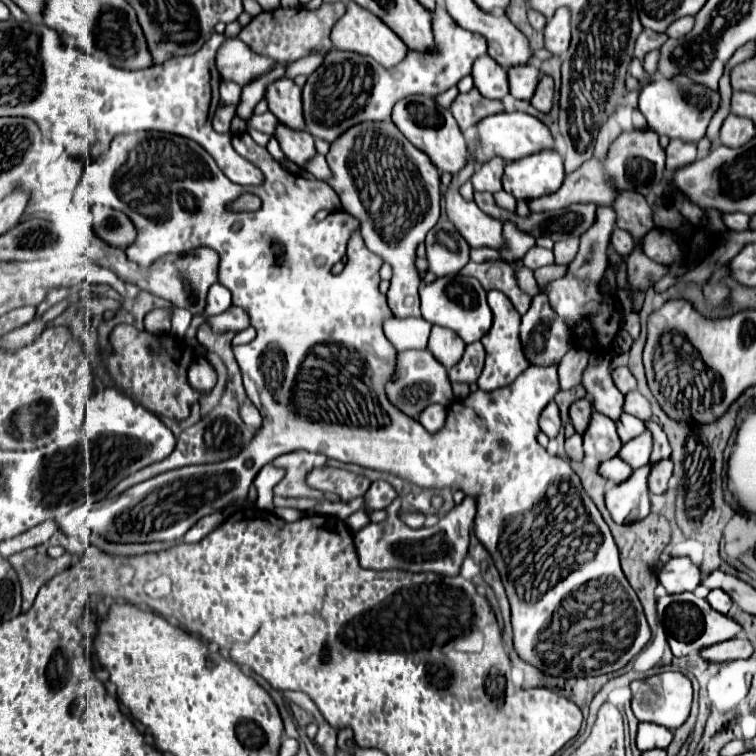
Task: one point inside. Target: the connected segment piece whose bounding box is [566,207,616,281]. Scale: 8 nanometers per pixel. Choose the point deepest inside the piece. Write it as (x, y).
(592, 258)

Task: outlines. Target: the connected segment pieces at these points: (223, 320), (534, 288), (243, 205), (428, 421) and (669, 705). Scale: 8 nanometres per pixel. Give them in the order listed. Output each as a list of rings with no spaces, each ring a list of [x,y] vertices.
[[[232,305],[228,309],[228,313],[210,317],[210,325],[214,331],[222,333],[222,331],[242,331],[250,325],[250,321],[248,321],[248,313],[244,313],[244,309]]]
[[[520,265],[520,289],[524,289],[530,297],[534,297],[540,291],[540,287],[538,287],[532,271],[526,269],[524,265]]]
[[[242,193],[236,201],[228,205],[230,211],[256,211],[260,207],[260,199],[252,193]]]
[[[430,405],[428,409],[424,409],[424,413],[420,413],[418,421],[428,431],[438,431],[438,429],[442,429],[442,425],[446,421],[446,407],[444,405]]]
[[[666,671],[632,683],[632,711],[638,721],[658,723],[670,731],[676,731],[688,719],[690,705],[692,705],[692,683],[680,671]]]

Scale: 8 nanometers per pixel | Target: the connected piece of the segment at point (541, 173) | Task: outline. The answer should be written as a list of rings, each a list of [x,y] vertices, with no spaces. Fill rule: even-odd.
[[[540,151],[504,167],[504,191],[520,199],[536,199],[560,189],[564,181],[564,165],[558,151]]]

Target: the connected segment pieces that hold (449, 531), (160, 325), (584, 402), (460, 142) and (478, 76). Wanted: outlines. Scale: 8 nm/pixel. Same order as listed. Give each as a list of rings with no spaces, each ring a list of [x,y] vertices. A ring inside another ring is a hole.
[[[466,497],[450,513],[440,517],[432,527],[410,529],[396,515],[396,503],[388,509],[388,519],[382,523],[368,523],[354,535],[354,543],[364,569],[408,569],[408,571],[432,571],[438,575],[458,575],[464,557],[468,555],[468,535],[476,515],[476,501]]]
[[[152,309],[150,313],[146,313],[144,317],[144,325],[150,333],[160,335],[160,333],[168,333],[170,331],[170,313],[166,309]]]
[[[578,399],[570,405],[570,421],[576,429],[576,433],[584,433],[586,427],[588,427],[588,421],[590,421],[590,415],[592,415],[592,403],[590,399]]]
[[[412,95],[412,97],[400,99],[392,109],[392,121],[412,145],[422,149],[432,159],[432,163],[440,171],[458,173],[464,167],[464,163],[466,163],[464,135],[460,133],[452,113],[448,109],[444,109],[442,105],[436,105],[436,101],[432,97]]]
[[[478,57],[472,65],[472,79],[478,91],[490,99],[504,99],[508,95],[506,71],[490,57]]]

